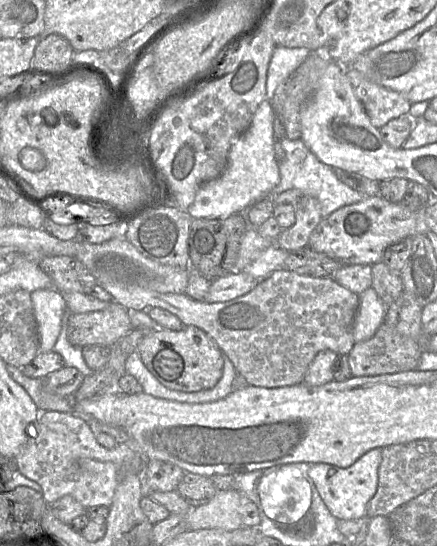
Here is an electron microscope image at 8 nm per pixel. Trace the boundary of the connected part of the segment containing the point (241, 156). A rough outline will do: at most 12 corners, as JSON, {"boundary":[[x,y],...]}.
{"boundary":[[266,99],[221,175],[198,189],[193,219],[225,219],[280,181]]}

